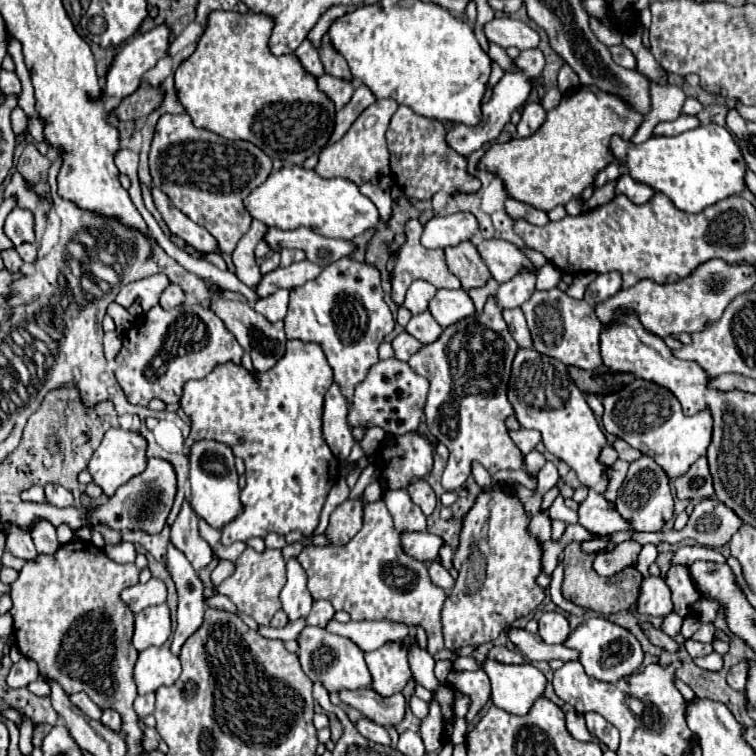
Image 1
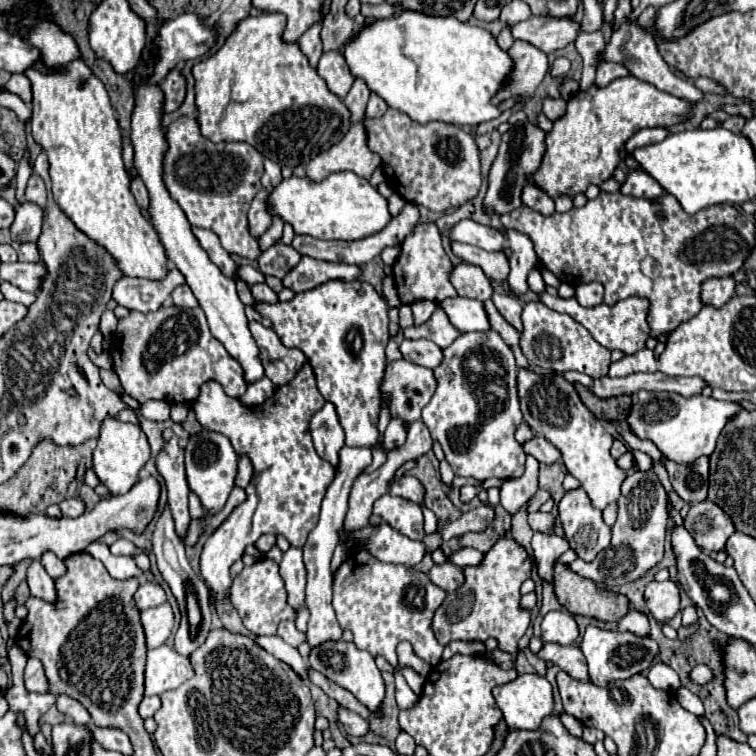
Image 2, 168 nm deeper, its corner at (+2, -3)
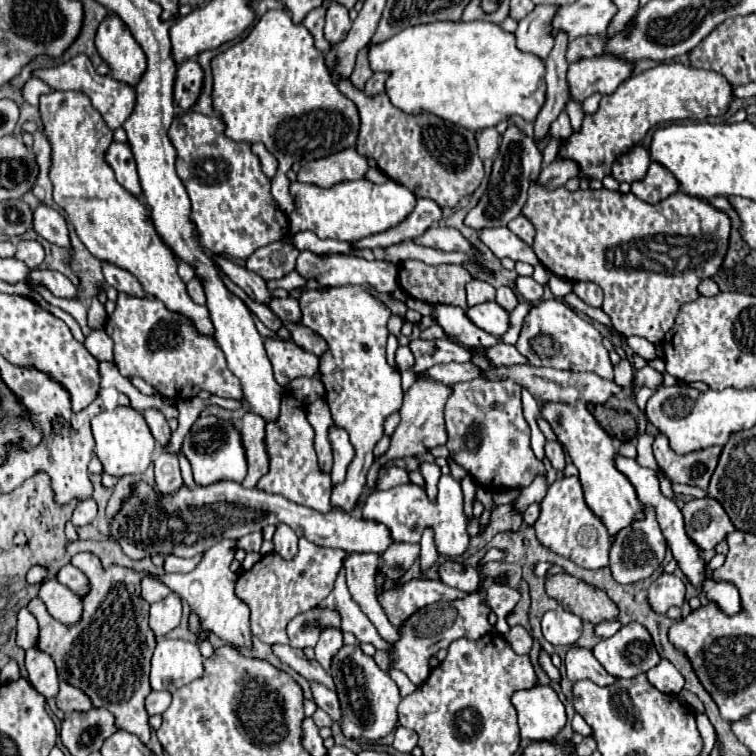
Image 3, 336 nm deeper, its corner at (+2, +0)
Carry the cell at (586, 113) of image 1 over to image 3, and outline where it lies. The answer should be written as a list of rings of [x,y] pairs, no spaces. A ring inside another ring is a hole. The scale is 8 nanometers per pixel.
[[[661,63],[639,75],[625,79],[615,93],[603,95],[599,111],[595,115],[585,115],[583,131],[573,133],[571,139],[561,145],[559,157],[575,159],[581,167],[581,175],[591,179],[603,179],[611,175],[611,165],[617,157],[639,145],[647,131],[665,121],[695,119],[705,121],[709,117],[725,115],[733,101],[733,85],[715,71],[687,67],[683,63]]]

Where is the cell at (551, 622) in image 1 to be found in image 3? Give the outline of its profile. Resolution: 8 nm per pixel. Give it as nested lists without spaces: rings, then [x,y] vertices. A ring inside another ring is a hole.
[[[563,607],[547,611],[541,621],[543,637],[553,645],[573,645],[581,637],[583,623],[577,615],[565,611]]]

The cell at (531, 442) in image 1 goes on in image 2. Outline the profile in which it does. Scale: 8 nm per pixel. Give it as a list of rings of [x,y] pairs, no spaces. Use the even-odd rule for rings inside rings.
[[[535,436],[535,438],[531,438],[531,440],[527,440],[527,442],[523,442],[523,450],[525,450],[525,454],[531,454],[531,456],[535,456],[539,462],[543,462],[543,464],[553,464],[553,462],[557,462],[559,460],[559,452],[557,452],[557,448],[555,446],[551,446],[543,436]]]

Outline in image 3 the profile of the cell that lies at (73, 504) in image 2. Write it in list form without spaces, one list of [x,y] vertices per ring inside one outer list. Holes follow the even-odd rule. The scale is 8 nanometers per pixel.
[[[85,499],[85,501],[81,501],[81,503],[77,505],[77,509],[73,511],[71,523],[73,523],[75,527],[83,527],[83,525],[91,523],[91,521],[95,519],[95,515],[97,515],[97,503],[95,503],[93,499]]]

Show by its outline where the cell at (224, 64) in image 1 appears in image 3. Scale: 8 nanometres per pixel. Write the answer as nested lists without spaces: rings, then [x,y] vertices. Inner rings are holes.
[[[277,9],[265,13],[251,33],[241,41],[219,53],[211,61],[213,69],[213,107],[221,113],[225,123],[225,135],[233,141],[263,143],[277,159],[279,169],[271,179],[271,195],[279,203],[283,213],[293,213],[293,197],[289,193],[289,181],[285,173],[295,161],[307,163],[313,159],[329,157],[341,149],[355,145],[359,135],[359,113],[351,99],[347,99],[335,85],[331,71],[325,65],[325,55],[313,45],[313,35],[301,23],[293,23],[289,11]]]

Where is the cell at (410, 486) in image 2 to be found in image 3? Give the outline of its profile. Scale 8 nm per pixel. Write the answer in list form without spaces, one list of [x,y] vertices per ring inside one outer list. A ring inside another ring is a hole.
[[[395,465],[381,467],[381,471],[377,475],[377,489],[391,489],[391,487],[397,487],[397,485],[403,485],[403,483],[409,483],[405,469],[395,467]]]

